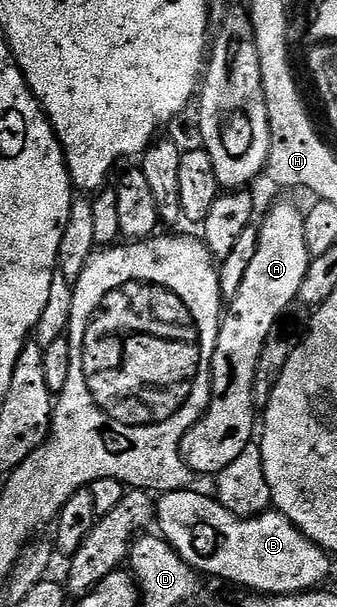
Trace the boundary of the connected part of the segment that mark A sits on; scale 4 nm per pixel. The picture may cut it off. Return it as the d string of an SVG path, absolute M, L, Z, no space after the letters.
M275 203L267 211L263 223L258 224L259 240L253 253L253 261L249 261L249 269L245 269L245 277L241 281L241 289L226 304L225 314L219 325L219 336L211 362L211 403L203 416L185 433L181 454L187 466L196 476L218 476L253 442L257 431L257 406L254 401L254 377L257 373L258 358L261 357L262 346L265 345L269 331L281 323L287 306L299 298L299 290L305 281L305 273L309 269L313 256L305 245L304 212L299 211L295 203Z

